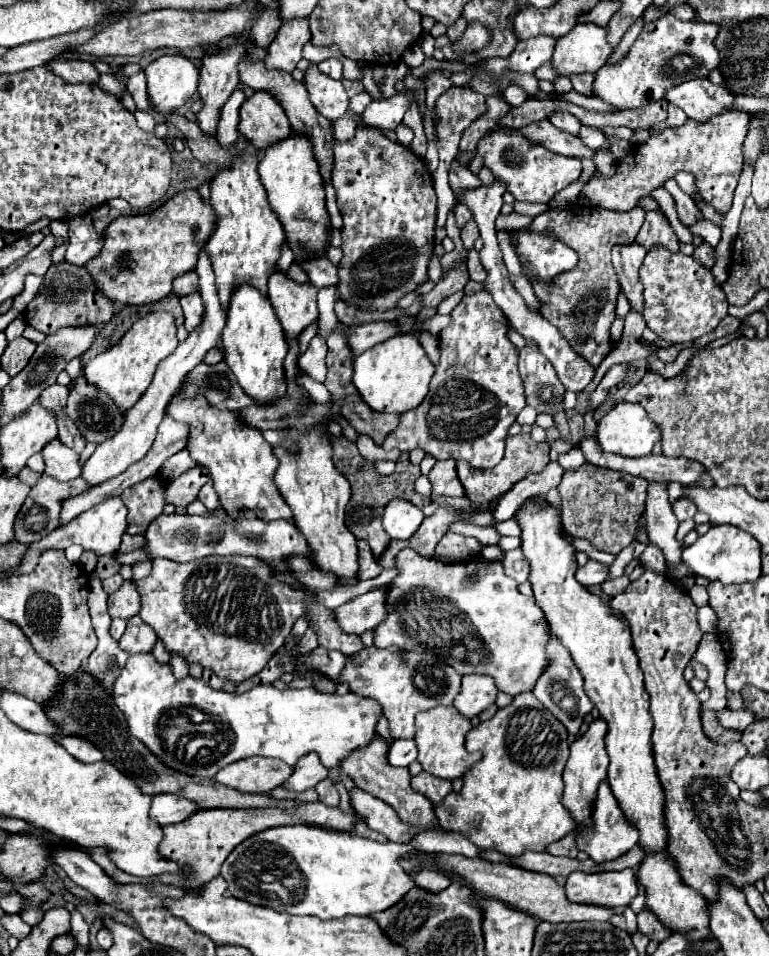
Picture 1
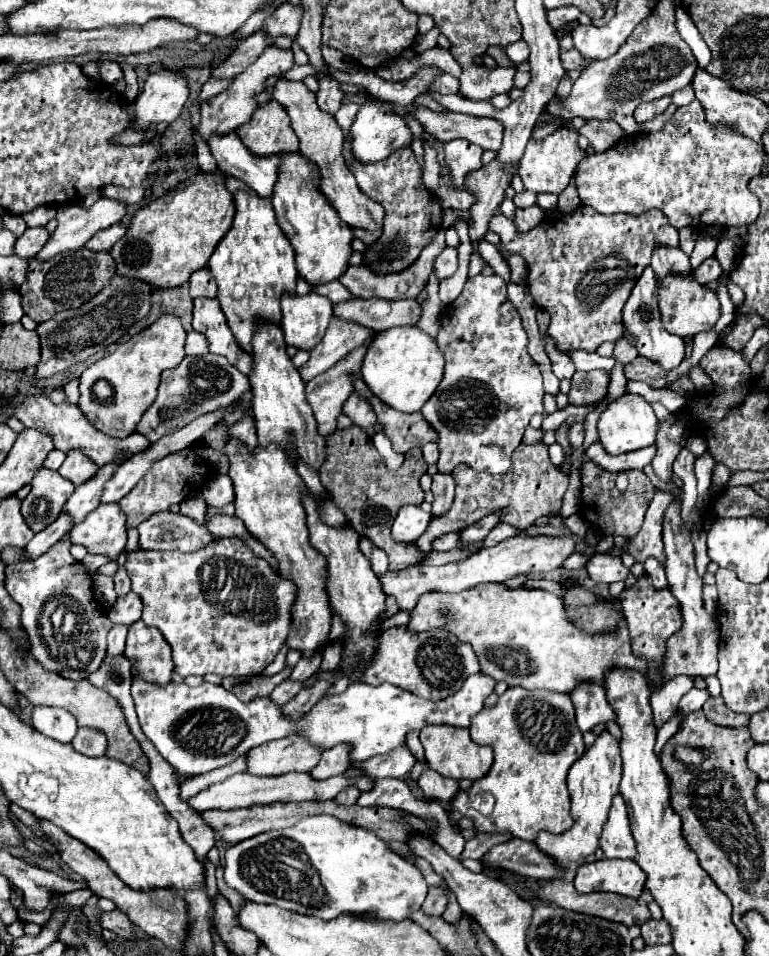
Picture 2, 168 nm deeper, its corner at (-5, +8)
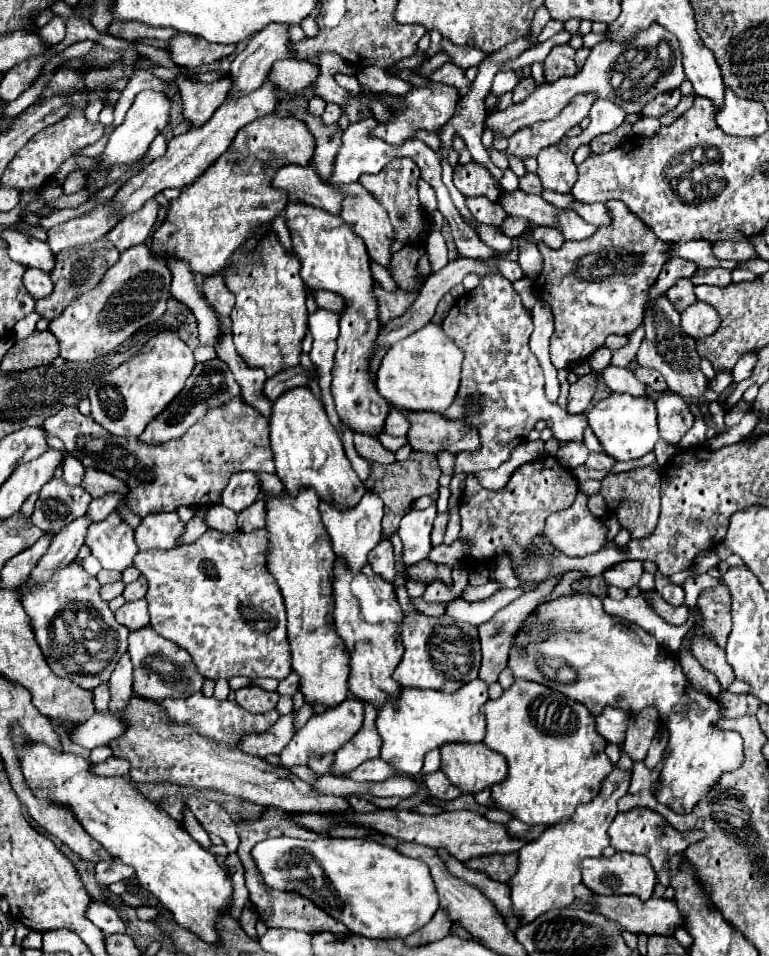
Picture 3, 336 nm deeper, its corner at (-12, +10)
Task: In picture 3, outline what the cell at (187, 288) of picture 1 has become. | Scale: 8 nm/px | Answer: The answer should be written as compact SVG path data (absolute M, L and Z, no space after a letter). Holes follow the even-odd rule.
M221 274L209 276L203 282L203 296L207 300L207 304L221 316L229 316L233 304L235 304L235 296L233 292L225 286L225 280Z

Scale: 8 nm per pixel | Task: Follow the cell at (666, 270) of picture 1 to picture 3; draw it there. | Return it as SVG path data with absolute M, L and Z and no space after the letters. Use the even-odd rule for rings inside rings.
M697 300L695 304L681 312L681 328L685 334L693 338L713 334L719 328L719 324L721 324L719 312L703 300Z

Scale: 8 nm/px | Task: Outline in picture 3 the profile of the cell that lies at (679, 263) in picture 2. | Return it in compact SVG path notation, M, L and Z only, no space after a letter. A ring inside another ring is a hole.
M681 278L677 280L669 290L667 290L667 298L671 300L671 304L677 308L677 312L683 312L689 304L693 304L695 292L693 292L693 284L689 278Z

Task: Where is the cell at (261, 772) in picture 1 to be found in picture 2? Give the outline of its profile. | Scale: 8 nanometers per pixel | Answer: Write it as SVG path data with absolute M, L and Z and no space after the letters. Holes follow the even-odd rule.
M280 738L248 752L248 772L254 776L278 776L286 772L310 772L324 748L310 746L302 738Z

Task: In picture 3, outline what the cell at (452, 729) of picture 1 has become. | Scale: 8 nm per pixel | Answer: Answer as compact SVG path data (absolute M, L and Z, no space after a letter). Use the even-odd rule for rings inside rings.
M449 742L441 750L441 770L467 794L489 788L507 776L507 762L483 742L457 744Z

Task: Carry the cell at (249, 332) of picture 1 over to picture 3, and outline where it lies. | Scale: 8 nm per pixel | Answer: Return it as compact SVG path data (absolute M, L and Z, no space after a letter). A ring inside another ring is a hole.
M291 388L273 402L269 432L277 476L291 494L301 486L315 488L321 500L329 500L341 510L347 510L367 492L357 472L351 468L351 462L345 458L339 434L327 420L321 400L309 388Z

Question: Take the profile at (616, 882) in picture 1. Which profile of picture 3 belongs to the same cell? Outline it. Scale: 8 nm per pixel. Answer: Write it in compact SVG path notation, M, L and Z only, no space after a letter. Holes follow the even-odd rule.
M617 852L611 858L603 858L603 856L601 858L585 858L581 862L581 872L583 872L583 884L593 894L603 894L603 896L635 894L643 902L653 896L653 886L655 886L655 878L657 878L653 866L649 864L649 860L645 860L645 856L625 854L625 852Z

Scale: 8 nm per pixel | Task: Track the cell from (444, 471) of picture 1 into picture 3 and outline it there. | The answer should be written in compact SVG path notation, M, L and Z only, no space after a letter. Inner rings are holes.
M449 510L447 512L437 512L437 518L435 518L435 524L433 524L433 532L431 532L431 544L433 546L439 546L443 542L447 520L449 520Z

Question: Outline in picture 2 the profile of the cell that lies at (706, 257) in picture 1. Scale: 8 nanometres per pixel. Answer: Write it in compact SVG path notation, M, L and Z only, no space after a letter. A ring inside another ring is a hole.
M716 258L704 260L704 262L694 270L694 278L696 278L698 282L704 282L704 284L708 284L708 282L712 282L712 280L718 280L720 274L722 274L722 268L720 268L720 264L718 264Z

